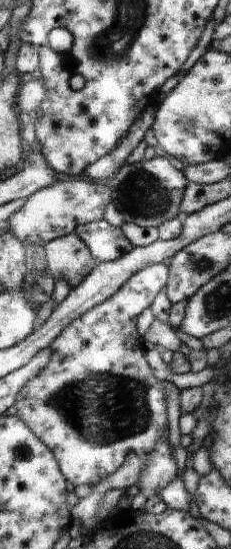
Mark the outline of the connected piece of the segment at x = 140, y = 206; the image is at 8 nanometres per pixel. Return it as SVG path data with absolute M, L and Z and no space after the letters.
M164 155L151 160L123 165L105 185L110 188L111 202L121 213L125 223L135 223L146 228L158 227L163 222L179 215L179 207L185 194L188 180L182 171L171 164Z

